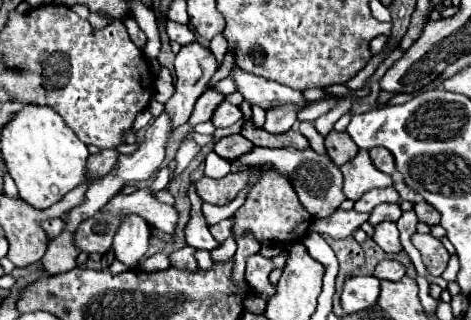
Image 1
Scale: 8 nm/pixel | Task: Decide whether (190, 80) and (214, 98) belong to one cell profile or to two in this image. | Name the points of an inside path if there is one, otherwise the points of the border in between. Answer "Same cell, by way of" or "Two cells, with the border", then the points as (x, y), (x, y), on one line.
Two cells, with the border (188, 123), (197, 99), (208, 88)

